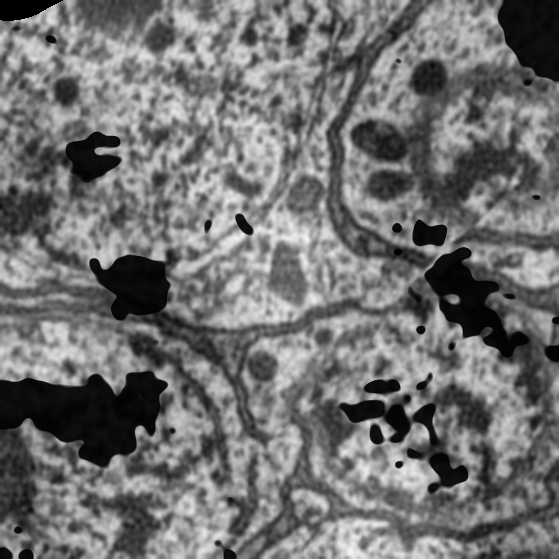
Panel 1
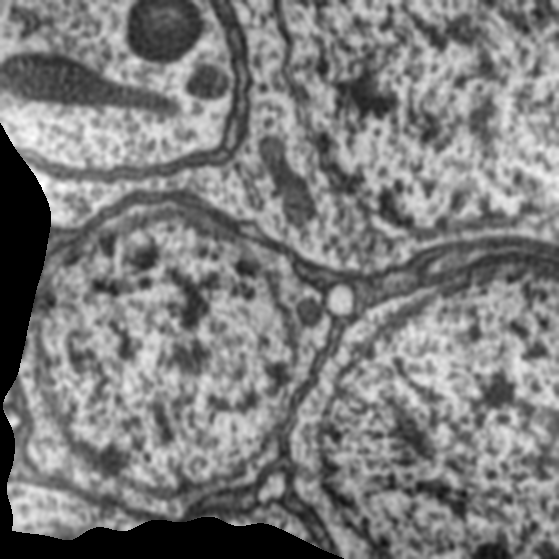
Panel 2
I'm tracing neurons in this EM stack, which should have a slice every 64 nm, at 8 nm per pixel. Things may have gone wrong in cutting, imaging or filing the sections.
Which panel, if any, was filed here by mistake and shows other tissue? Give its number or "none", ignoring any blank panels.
none

